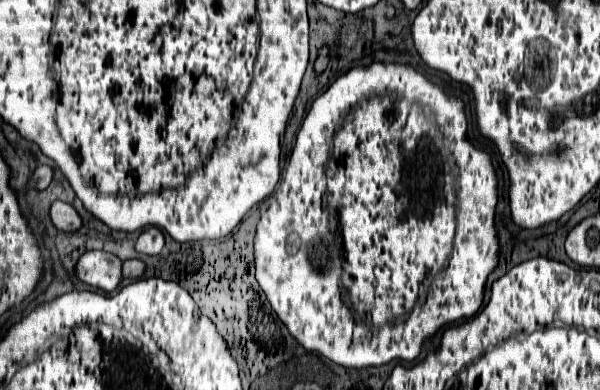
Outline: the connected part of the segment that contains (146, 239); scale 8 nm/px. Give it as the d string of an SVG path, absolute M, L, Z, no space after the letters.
M146 228L136 240L136 252L148 254L148 256L160 254L162 246L164 246L164 236L158 228Z

